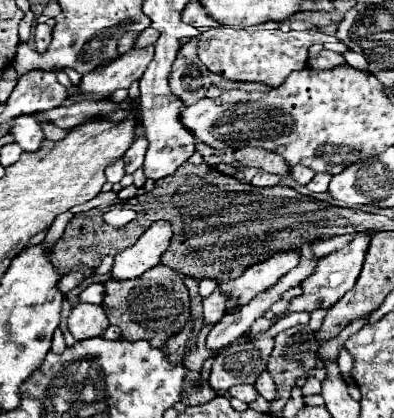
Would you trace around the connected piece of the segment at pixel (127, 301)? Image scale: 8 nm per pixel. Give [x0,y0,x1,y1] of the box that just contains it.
[103,265,189,347]

